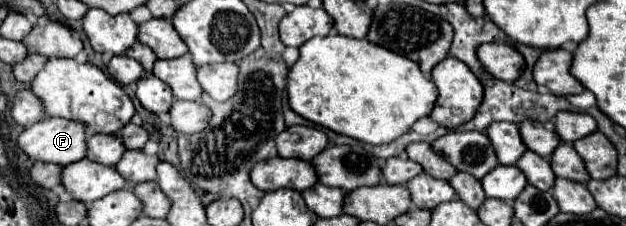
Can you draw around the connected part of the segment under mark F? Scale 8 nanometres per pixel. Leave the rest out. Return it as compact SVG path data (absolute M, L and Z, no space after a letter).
M43 119L19 135L19 147L33 159L69 165L87 155L87 127L73 119Z

